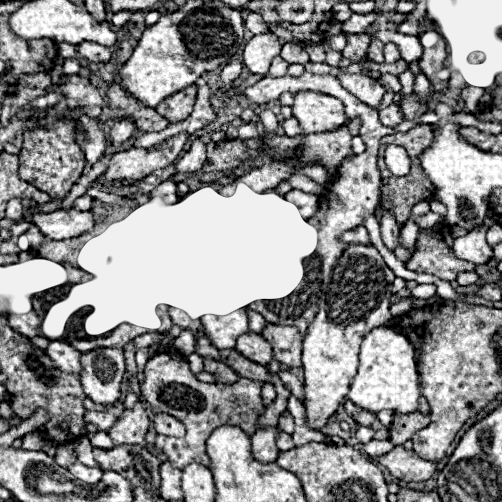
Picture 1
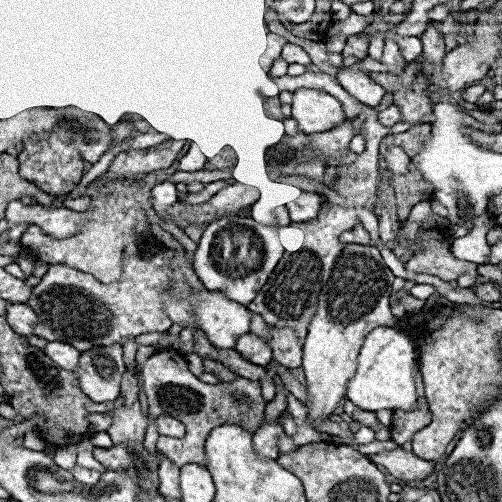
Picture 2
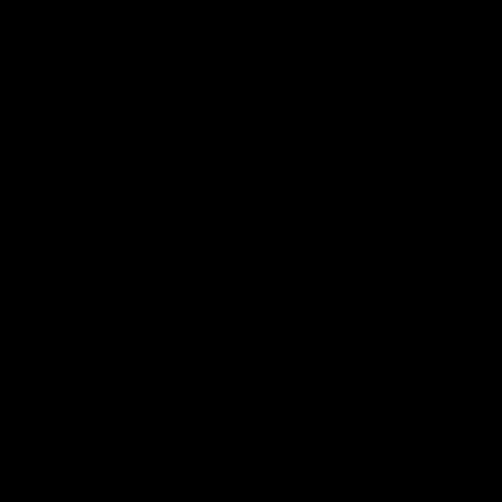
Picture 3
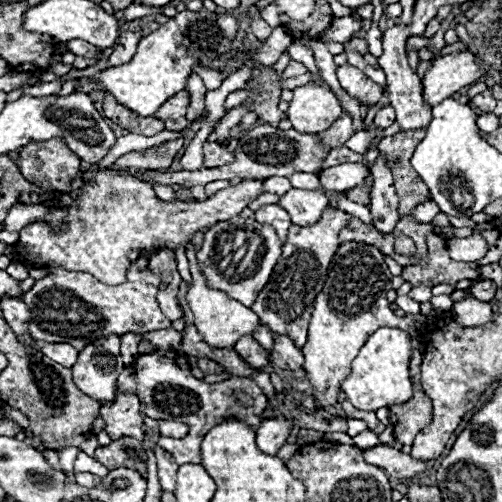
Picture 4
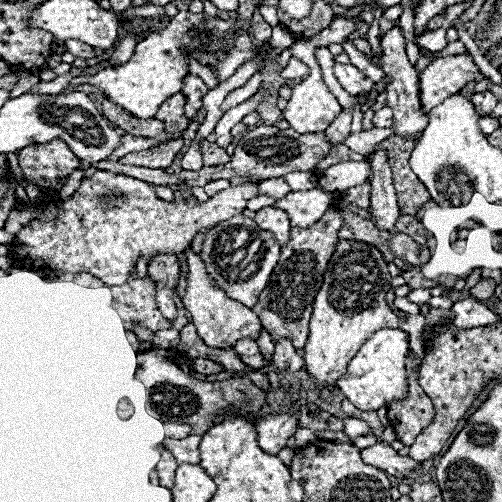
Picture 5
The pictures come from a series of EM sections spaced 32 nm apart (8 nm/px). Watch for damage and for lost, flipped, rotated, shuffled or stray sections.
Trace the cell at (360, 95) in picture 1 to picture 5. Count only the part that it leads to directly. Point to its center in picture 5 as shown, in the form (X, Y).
(351, 79)

